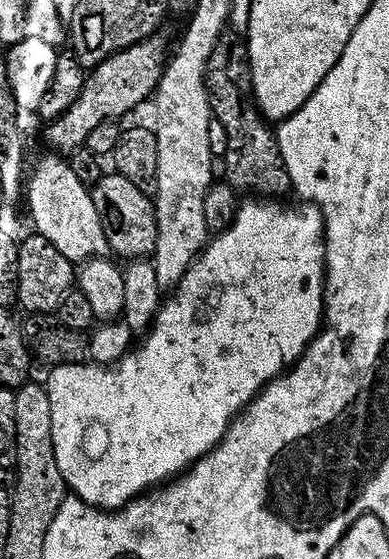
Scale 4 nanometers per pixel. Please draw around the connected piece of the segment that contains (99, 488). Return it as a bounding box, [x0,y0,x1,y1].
[45,197,327,513]

